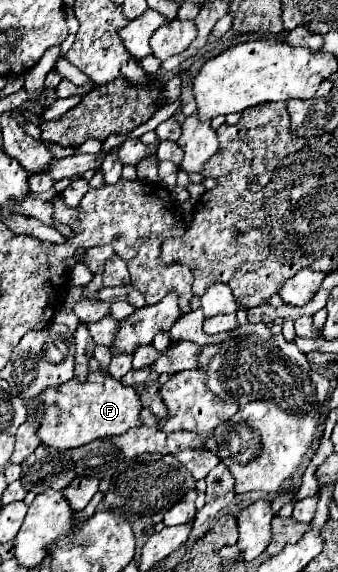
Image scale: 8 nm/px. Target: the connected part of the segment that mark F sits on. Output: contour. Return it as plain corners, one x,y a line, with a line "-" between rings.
95,358
89,360
89,374
85,382
71,378
67,384
49,386
35,400
41,402
37,414
41,424
37,436
45,446
51,448
67,448
67,450
79,448
83,444
89,444
91,440
123,434
129,428
141,424
139,420
141,402
135,388
123,386
119,380
101,372

